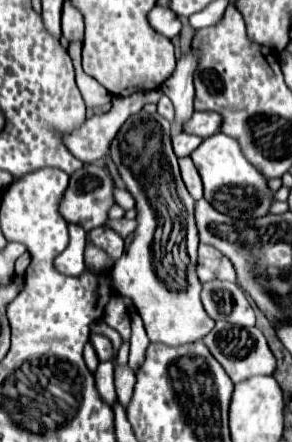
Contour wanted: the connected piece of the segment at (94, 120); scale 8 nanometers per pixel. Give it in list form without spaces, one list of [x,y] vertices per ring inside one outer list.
[[[162,89],[153,90],[139,90],[138,93],[130,95],[128,97],[113,96],[112,97],[112,109],[108,113],[100,113],[100,115],[88,115],[84,119],[82,125],[78,125],[72,133],[66,133],[64,135],[64,145],[68,147],[68,151],[78,157],[82,163],[94,163],[94,161],[100,161],[108,155],[108,149],[110,149],[110,141],[114,141],[116,137],[116,131],[120,131],[120,127],[124,125],[124,121],[138,113],[140,109],[146,105],[146,103],[157,104],[162,95]]]

